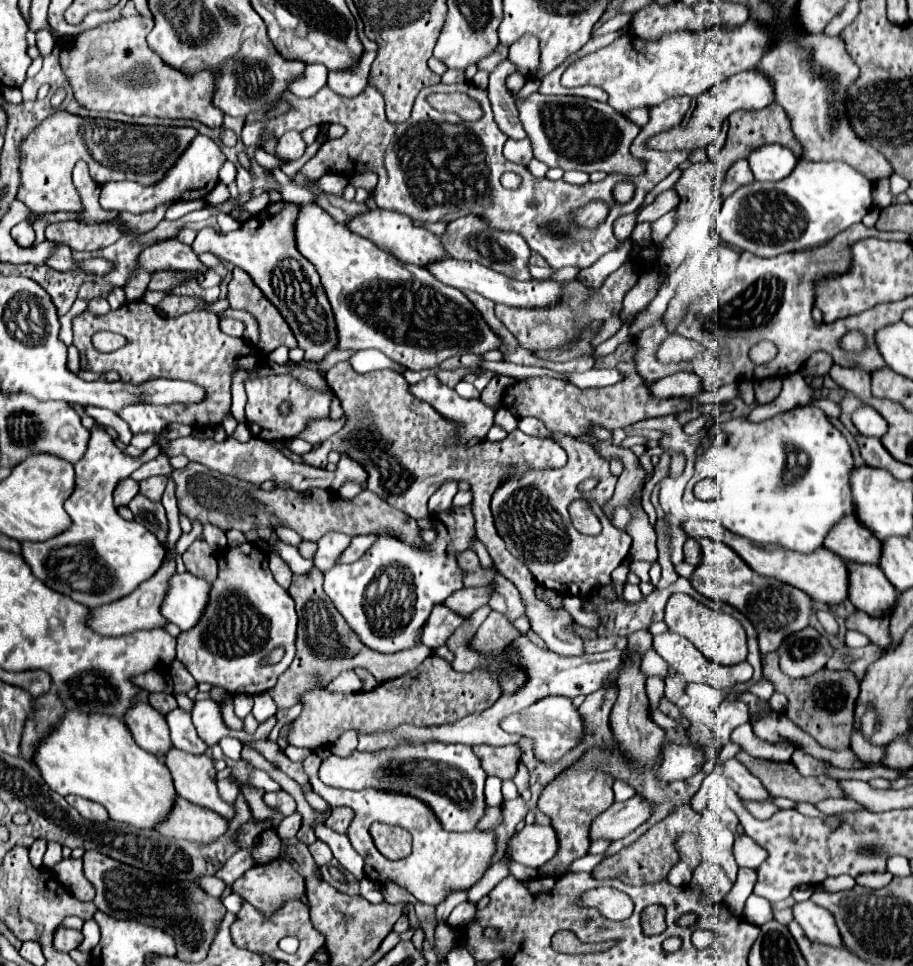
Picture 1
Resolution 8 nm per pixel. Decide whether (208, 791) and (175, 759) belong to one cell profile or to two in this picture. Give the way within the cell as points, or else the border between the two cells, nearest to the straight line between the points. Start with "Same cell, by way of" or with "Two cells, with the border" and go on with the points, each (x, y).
Same cell, by way of (192, 776)

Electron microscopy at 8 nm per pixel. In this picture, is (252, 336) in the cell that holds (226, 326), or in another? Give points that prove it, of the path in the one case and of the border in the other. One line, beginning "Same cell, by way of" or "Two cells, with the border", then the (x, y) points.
Two cells, with the border (219, 317), (232, 317), (244, 322), (244, 324), (246, 325), (246, 329), (243, 337)

